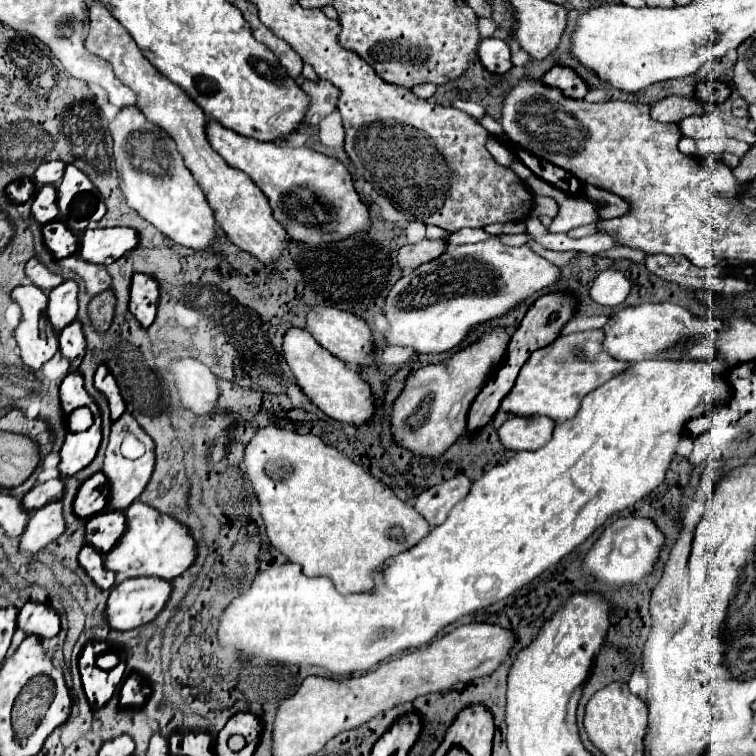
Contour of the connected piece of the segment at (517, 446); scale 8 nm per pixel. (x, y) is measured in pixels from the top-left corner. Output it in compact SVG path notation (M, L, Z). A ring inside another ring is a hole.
M512 416L500 430L500 442L510 450L536 450L542 448L554 430L554 420L546 416Z

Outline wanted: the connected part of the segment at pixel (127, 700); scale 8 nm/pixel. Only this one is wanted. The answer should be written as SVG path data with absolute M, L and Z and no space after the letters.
M131 674L121 687L120 707L141 706L151 692L151 687L148 684L142 684L140 676Z

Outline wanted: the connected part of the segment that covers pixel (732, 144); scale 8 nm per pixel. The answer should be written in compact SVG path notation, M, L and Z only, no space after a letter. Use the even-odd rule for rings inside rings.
M728 138L728 140L726 140L726 152L730 152L730 154L736 154L738 158L742 158L742 154L744 154L748 148L750 148L750 146L748 146L746 142L732 140L732 138Z

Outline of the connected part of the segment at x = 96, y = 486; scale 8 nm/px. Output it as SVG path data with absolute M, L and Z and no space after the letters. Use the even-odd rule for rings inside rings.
M98 472L80 486L78 498L74 500L74 512L80 518L90 518L90 516L102 512L106 508L108 500L110 500L108 480L102 472Z

